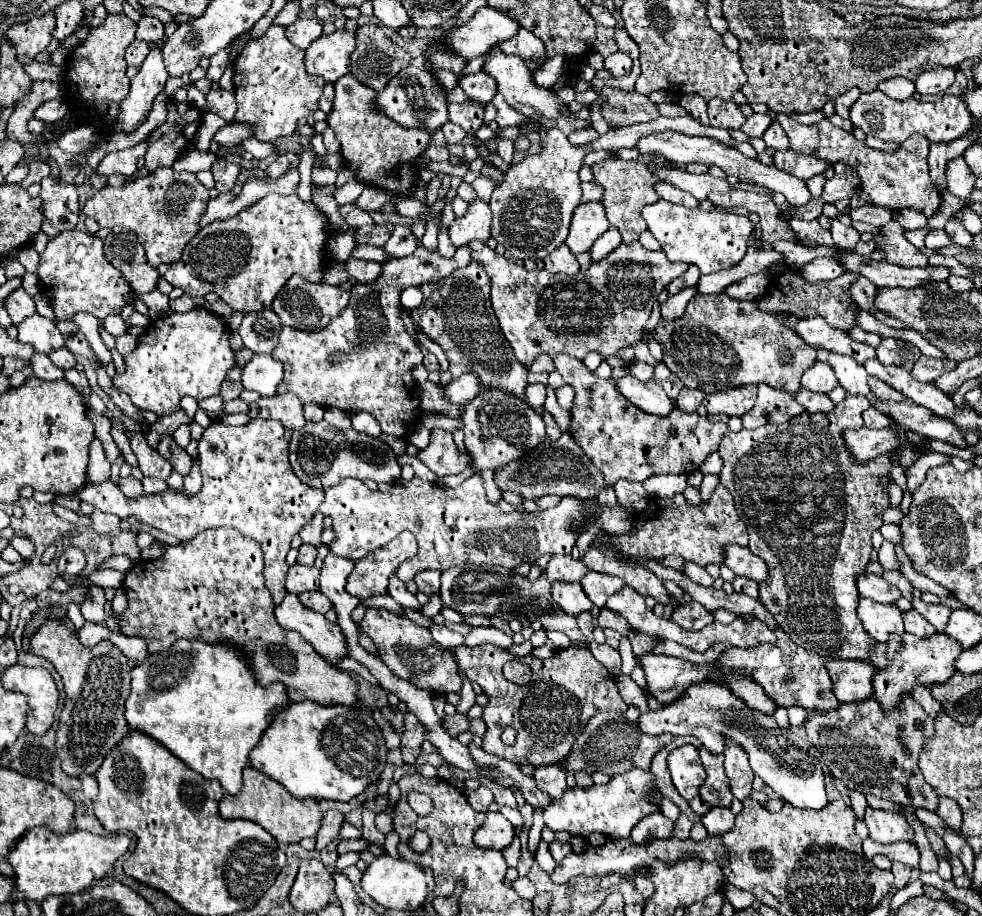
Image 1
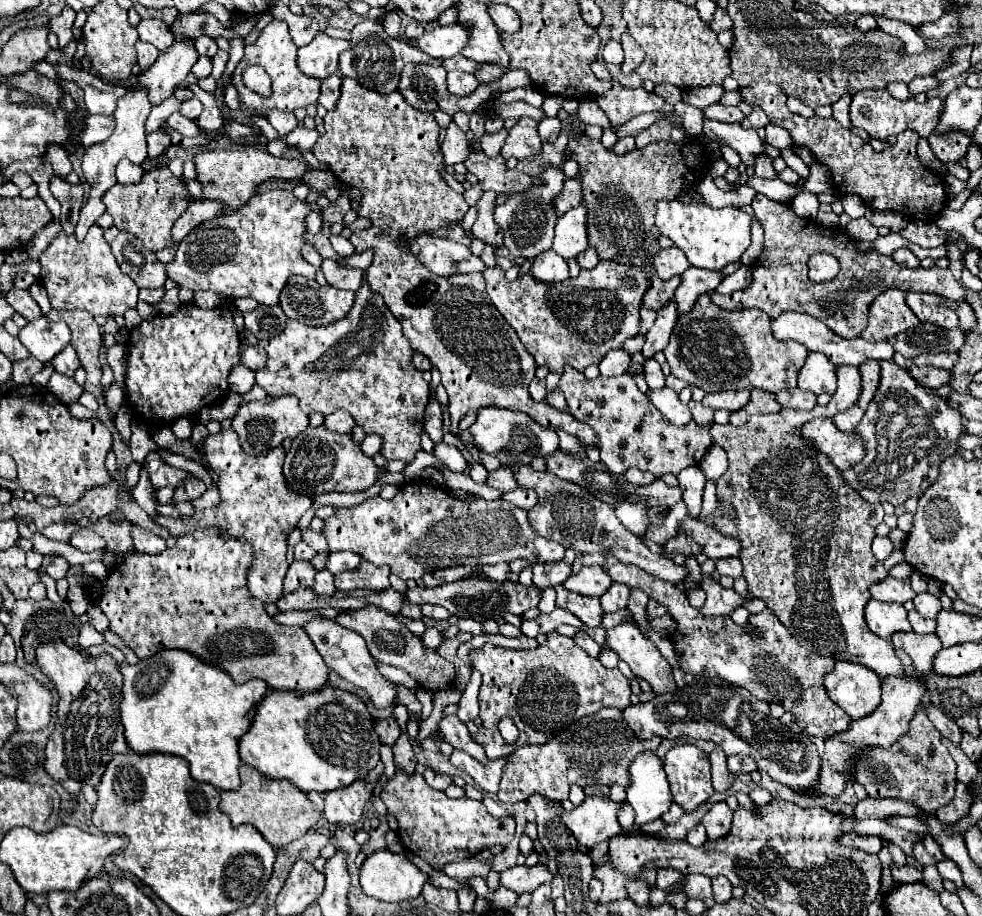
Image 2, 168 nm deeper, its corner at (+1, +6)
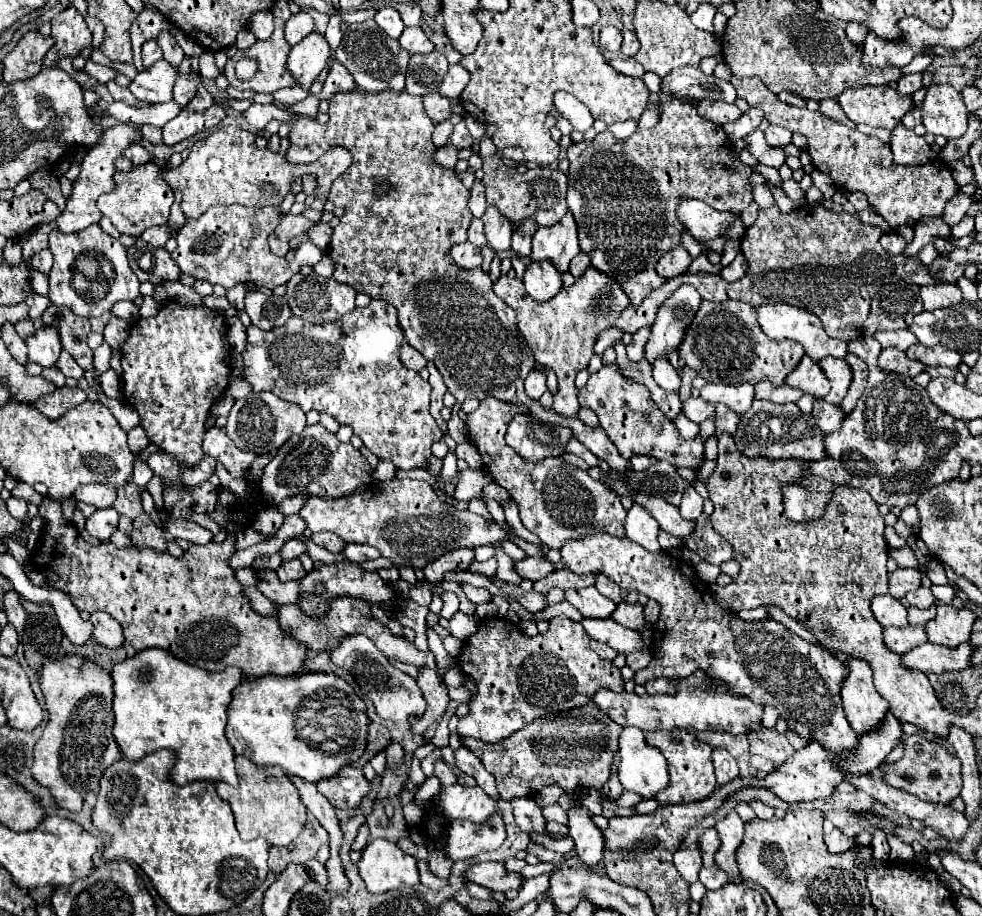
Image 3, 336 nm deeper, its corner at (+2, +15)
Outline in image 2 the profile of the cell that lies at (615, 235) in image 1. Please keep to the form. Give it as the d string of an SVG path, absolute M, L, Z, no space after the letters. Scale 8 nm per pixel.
M587 248L583 254L577 256L577 264L581 266L581 270L591 270L595 264L599 264L599 256L593 248Z

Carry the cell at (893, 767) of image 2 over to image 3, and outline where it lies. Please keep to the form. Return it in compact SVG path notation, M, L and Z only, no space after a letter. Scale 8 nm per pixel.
M910 735L904 741L904 757L896 763L884 763L882 773L888 785L904 789L920 797L922 801L930 801L930 803L950 803L954 797L958 797L962 789L958 757L940 743L930 745L930 741L922 739L920 735Z

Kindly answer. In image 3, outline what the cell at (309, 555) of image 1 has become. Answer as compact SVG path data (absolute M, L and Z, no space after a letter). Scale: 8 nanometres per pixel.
M290 539L290 541L286 541L284 547L282 547L282 557L284 557L284 561L294 559L294 557L302 557L304 553L306 553L306 545L304 545L302 541L298 541L298 539Z

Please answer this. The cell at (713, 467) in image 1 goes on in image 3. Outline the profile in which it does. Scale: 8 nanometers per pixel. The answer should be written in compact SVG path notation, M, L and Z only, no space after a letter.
M706 513L698 517L698 533L694 537L686 537L684 543L688 545L688 549L696 551L706 563L712 565L722 565L724 561L734 559L734 549L730 541L714 531Z

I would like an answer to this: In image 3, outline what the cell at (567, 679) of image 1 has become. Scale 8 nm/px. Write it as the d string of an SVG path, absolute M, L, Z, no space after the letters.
M500 617L482 619L478 631L464 643L458 661L464 673L478 681L478 695L470 701L470 713L460 719L458 733L462 737L474 737L484 743L502 741L538 717L582 707L594 699L600 687L612 691L624 691L620 669L614 667L610 661L600 659L590 649L588 633L582 629L582 625L570 621L568 617L554 617L550 621L548 631L538 633L536 637L524 635L522 631L518 631L518 627L508 625L506 619Z

